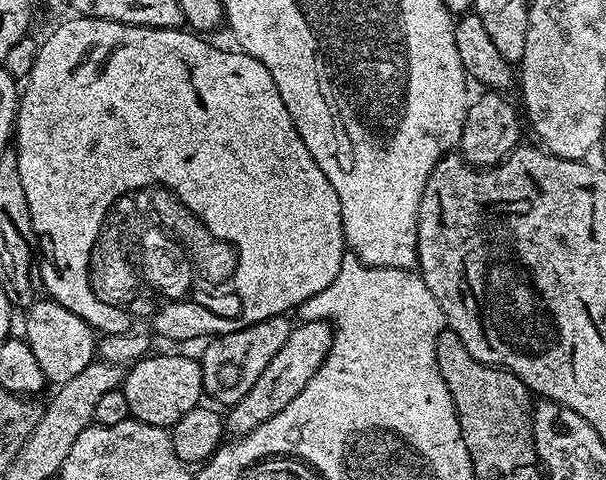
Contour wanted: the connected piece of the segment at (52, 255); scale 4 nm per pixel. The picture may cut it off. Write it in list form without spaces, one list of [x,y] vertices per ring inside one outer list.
[[[73,17],[67,23],[62,23],[50,36],[45,40],[41,40],[38,48],[38,56],[36,57],[36,65],[32,65],[32,73],[24,81],[24,86],[20,91],[18,100],[18,109],[16,112],[16,150],[18,153],[18,164],[20,165],[20,182],[24,185],[24,197],[28,197],[28,213],[32,217],[32,229],[36,236],[36,247],[40,252],[40,266],[42,268],[42,286],[45,294],[51,300],[59,303],[64,309],[71,310],[77,317],[83,319],[95,332],[102,335],[111,335],[112,333],[124,333],[131,330],[132,323],[128,316],[122,312],[123,308],[119,305],[110,305],[104,301],[100,301],[96,297],[96,293],[88,290],[88,284],[82,283],[82,273],[86,273],[85,251],[92,238],[92,225],[100,218],[100,212],[106,208],[106,203],[110,203],[110,199],[114,199],[114,195],[119,195],[125,187],[138,187],[145,181],[153,181],[159,178],[160,181],[169,181],[170,187],[184,193],[192,201],[192,205],[196,205],[196,210],[202,215],[202,219],[210,222],[214,239],[217,240],[222,235],[226,235],[228,241],[233,241],[242,250],[242,270],[236,273],[236,285],[241,290],[242,304],[240,319],[243,324],[249,325],[260,319],[271,319],[277,315],[286,315],[290,310],[301,308],[304,301],[308,301],[308,297],[316,297],[316,293],[320,293],[320,289],[327,289],[328,285],[336,278],[336,273],[340,270],[341,259],[348,252],[346,238],[344,237],[344,229],[342,228],[342,214],[340,213],[340,197],[336,197],[336,189],[332,189],[332,181],[328,181],[328,177],[324,177],[324,169],[320,169],[320,165],[316,165],[316,161],[312,157],[312,153],[308,153],[308,145],[304,145],[304,141],[300,137],[300,133],[296,129],[294,119],[288,113],[288,105],[284,105],[284,97],[280,97],[280,89],[276,89],[276,81],[272,77],[272,73],[268,73],[266,66],[256,57],[246,54],[241,49],[233,49],[234,51],[225,51],[222,47],[213,47],[210,43],[205,43],[201,34],[195,33],[189,29],[179,29],[177,27],[133,27],[127,23],[117,23],[116,21],[108,21],[107,19],[87,19],[85,17]]]

